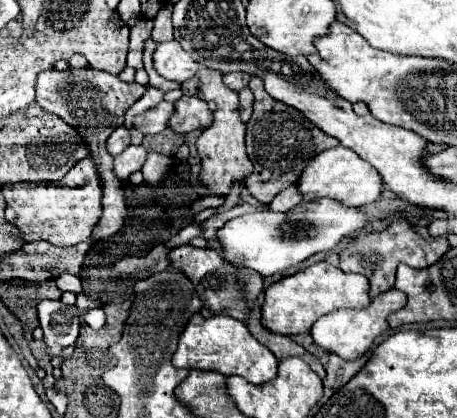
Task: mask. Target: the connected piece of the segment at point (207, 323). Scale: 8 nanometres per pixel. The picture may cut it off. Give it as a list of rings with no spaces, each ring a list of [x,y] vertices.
[[[193,315],[179,337],[179,347],[173,355],[175,367],[199,369],[199,371],[217,371],[225,377],[241,375],[249,383],[261,385],[271,381],[277,375],[277,359],[275,355],[261,345],[245,327],[243,321],[233,319],[231,315],[213,315],[205,319],[203,315]]]

